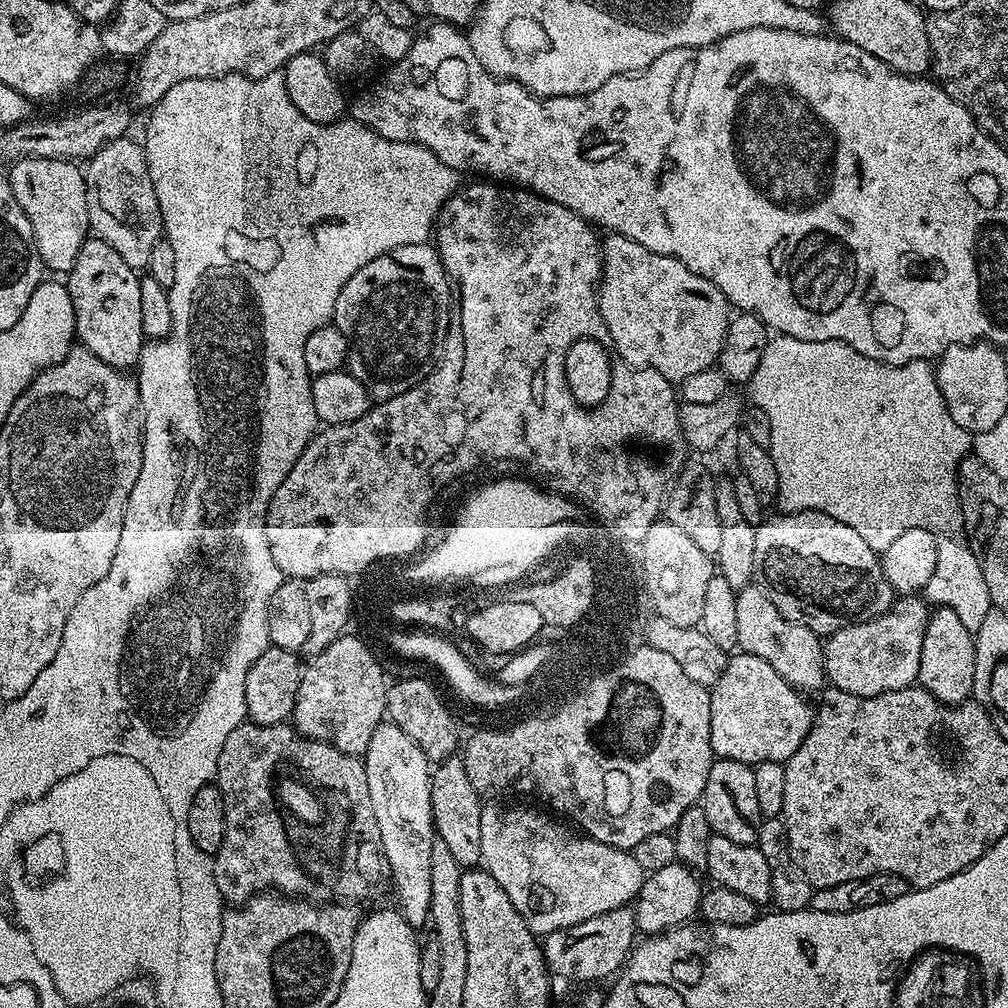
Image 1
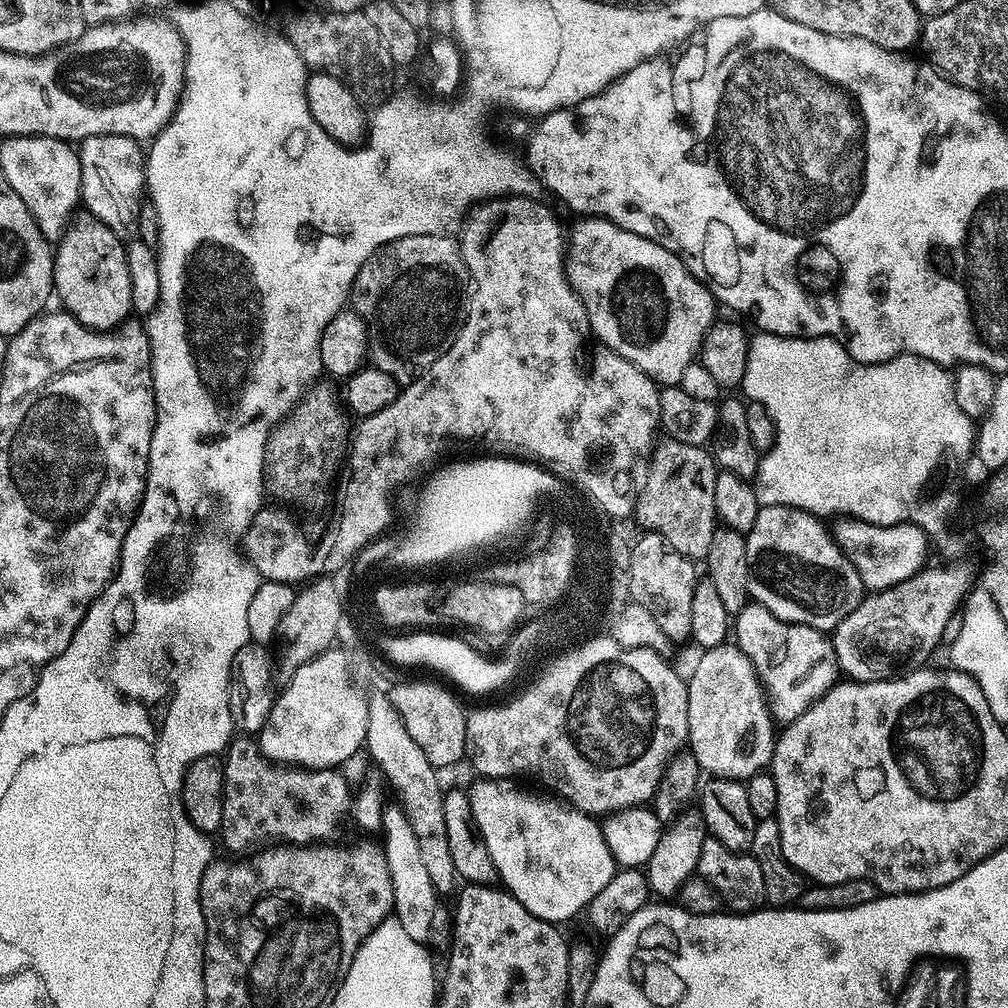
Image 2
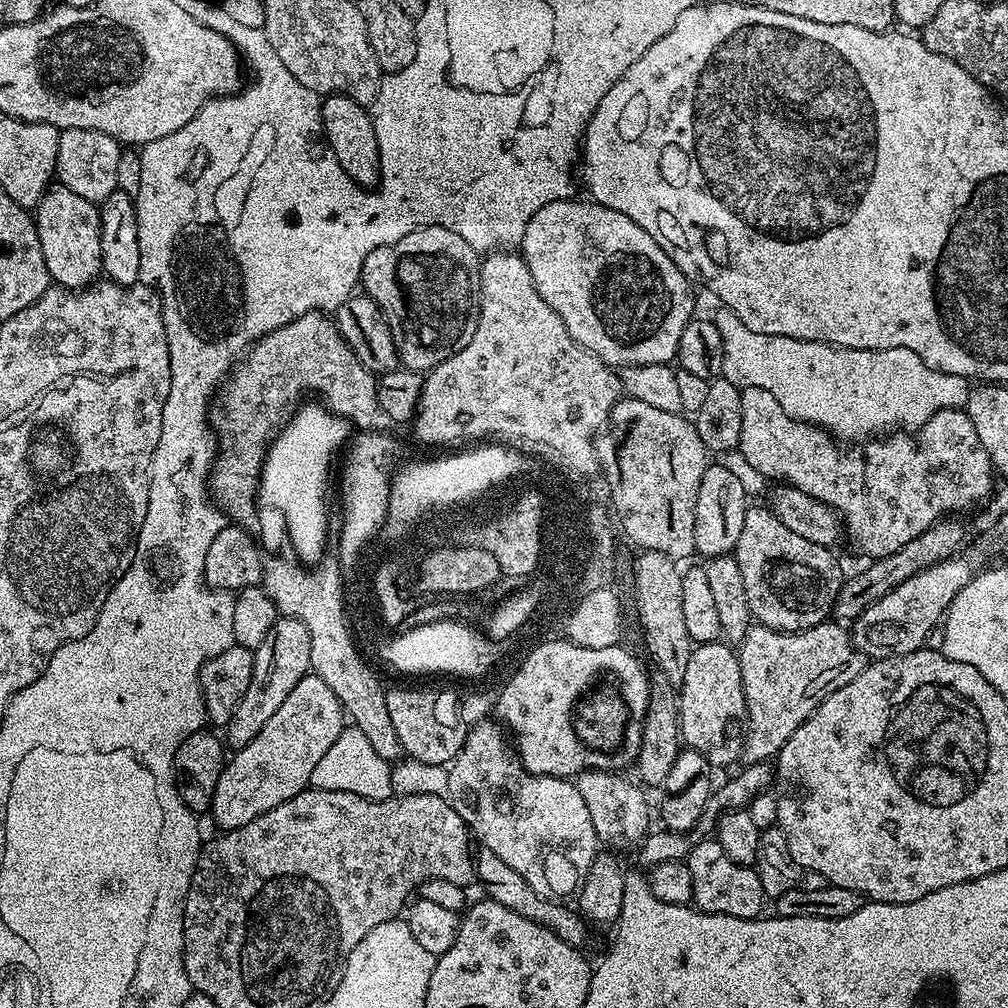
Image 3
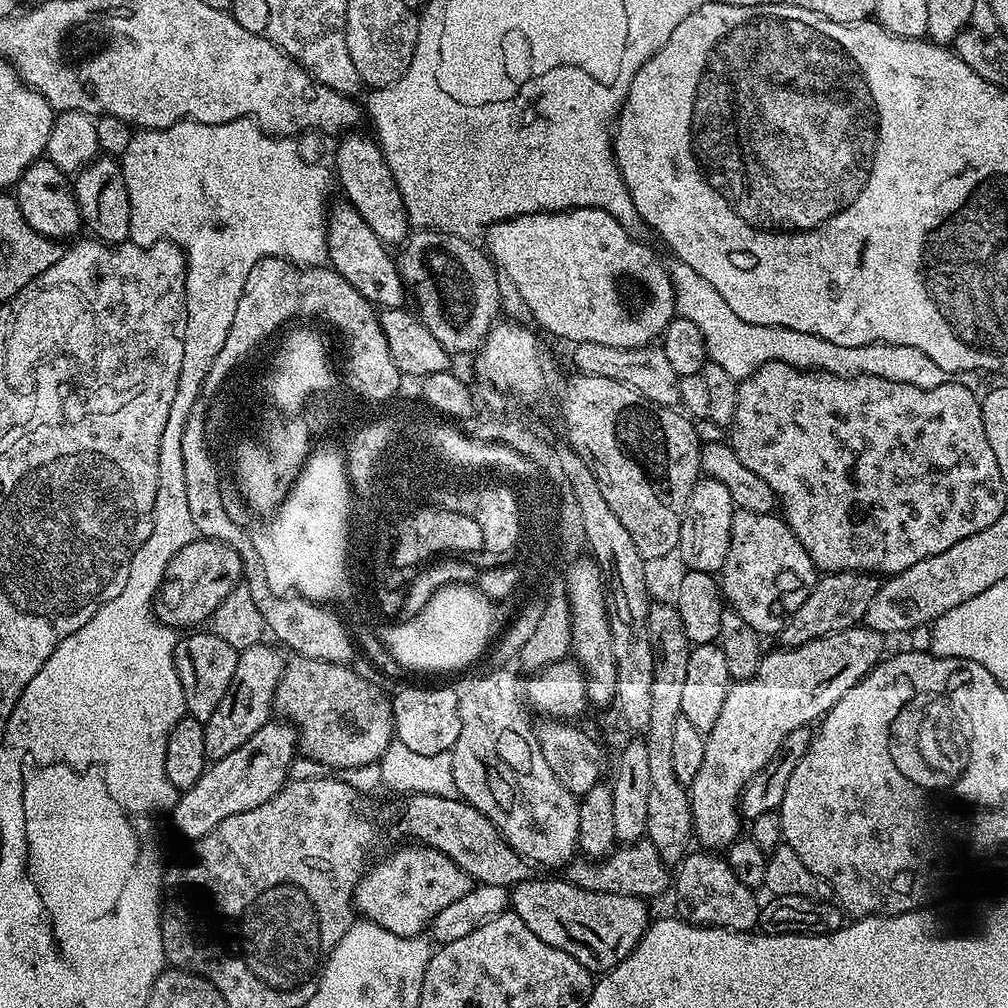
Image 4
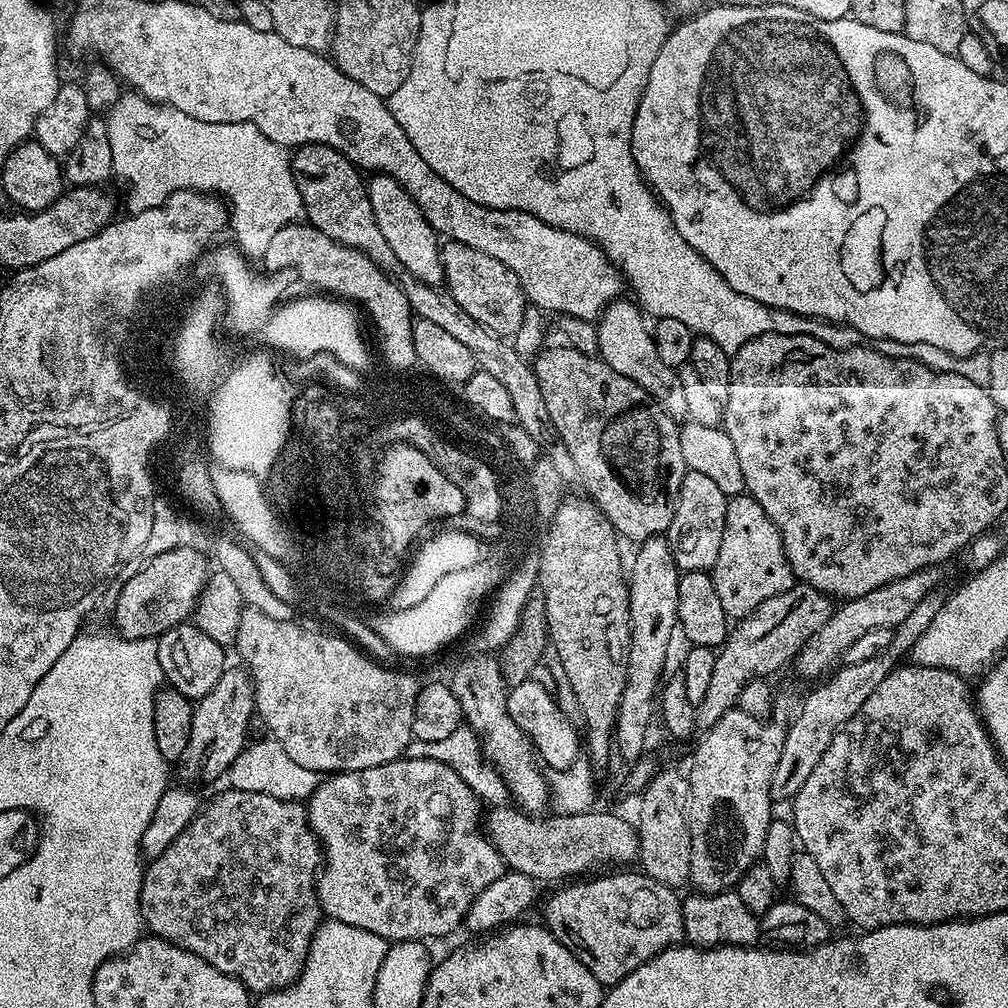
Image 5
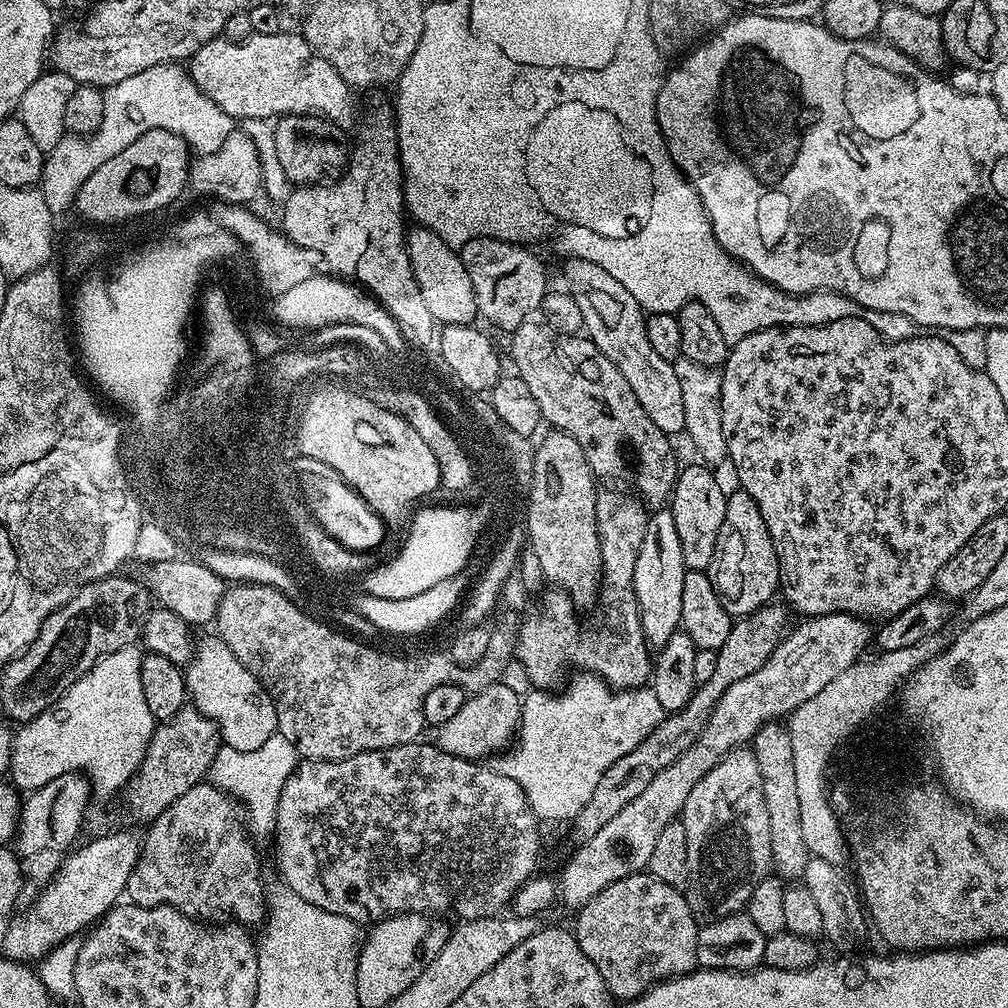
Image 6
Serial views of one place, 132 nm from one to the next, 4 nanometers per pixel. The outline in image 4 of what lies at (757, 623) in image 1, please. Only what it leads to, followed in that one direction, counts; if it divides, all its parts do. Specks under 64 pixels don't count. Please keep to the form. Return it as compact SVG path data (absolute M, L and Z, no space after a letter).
M851 626L828 636L818 637L796 647L777 647L777 652L765 651L760 657L756 672L748 680L735 681L722 702L722 710L714 726L704 737L702 766L690 785L692 801L692 826L695 839L700 839L699 847L704 850L727 850L736 840L741 839L741 811L738 807L744 784L750 782L762 771L772 757L777 754L783 740L791 731L819 721L829 712L857 682L867 676L880 663L884 652L885 633L863 626Z

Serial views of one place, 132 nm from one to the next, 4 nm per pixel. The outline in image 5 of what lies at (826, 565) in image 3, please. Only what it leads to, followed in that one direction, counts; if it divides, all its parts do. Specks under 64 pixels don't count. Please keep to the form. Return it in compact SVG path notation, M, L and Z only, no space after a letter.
M747 494L731 497L726 506L726 526L722 530L722 550L718 550L718 562L710 570L714 590L718 590L718 599L722 601L722 610L729 618L750 616L756 607L767 599L774 598L794 586L792 567L784 553L784 539L779 530L770 522L766 510L758 506L756 499Z

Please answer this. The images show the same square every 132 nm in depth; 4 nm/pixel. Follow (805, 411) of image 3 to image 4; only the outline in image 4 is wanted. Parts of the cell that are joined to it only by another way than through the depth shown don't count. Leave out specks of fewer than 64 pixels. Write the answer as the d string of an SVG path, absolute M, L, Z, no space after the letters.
M679 262L673 263L673 265L673 268L672 266L670 268L670 275L677 313L682 318L690 318L690 322L694 322L694 326L698 326L698 330L702 330L702 338L706 342L708 351L708 360L722 366L722 370L726 370L726 374L730 374L730 378L734 381L745 380L750 374L754 374L756 368L760 368L766 362L781 360L795 368L832 372L835 376L877 376L894 382L906 382L910 386L919 388L933 388L949 383L950 373L942 370L942 366L938 366L938 362L930 362L930 358L926 358L926 354L922 354L922 350L918 350L914 346L898 346L897 344L838 346L834 342L826 342L826 338L818 338L814 334L802 334L798 330L790 330L782 326L758 326L750 322L742 322L742 318L738 314L734 314L734 310L730 310L730 306L726 306L722 294L718 294L718 290L714 290L714 286L710 286L710 282L706 282L694 270L690 270L690 266Z

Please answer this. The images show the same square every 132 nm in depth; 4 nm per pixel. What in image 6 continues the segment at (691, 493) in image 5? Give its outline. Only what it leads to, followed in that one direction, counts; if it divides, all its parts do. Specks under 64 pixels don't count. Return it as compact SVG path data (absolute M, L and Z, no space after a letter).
M695 462L689 468L681 467L670 497L670 511L674 527L678 530L678 542L682 545L685 569L702 572L712 567L714 546L722 530L722 518L726 518L726 488L716 481L711 467Z

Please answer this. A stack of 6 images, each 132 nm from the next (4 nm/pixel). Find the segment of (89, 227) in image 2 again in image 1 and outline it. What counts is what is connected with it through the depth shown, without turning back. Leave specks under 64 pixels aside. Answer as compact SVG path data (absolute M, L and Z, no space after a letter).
M89 238L84 248L78 250L76 265L66 276L66 287L73 304L76 305L76 334L79 343L91 350L102 362L121 370L131 369L139 361L142 347L140 331L140 276L122 262L118 250L108 247L106 242Z

